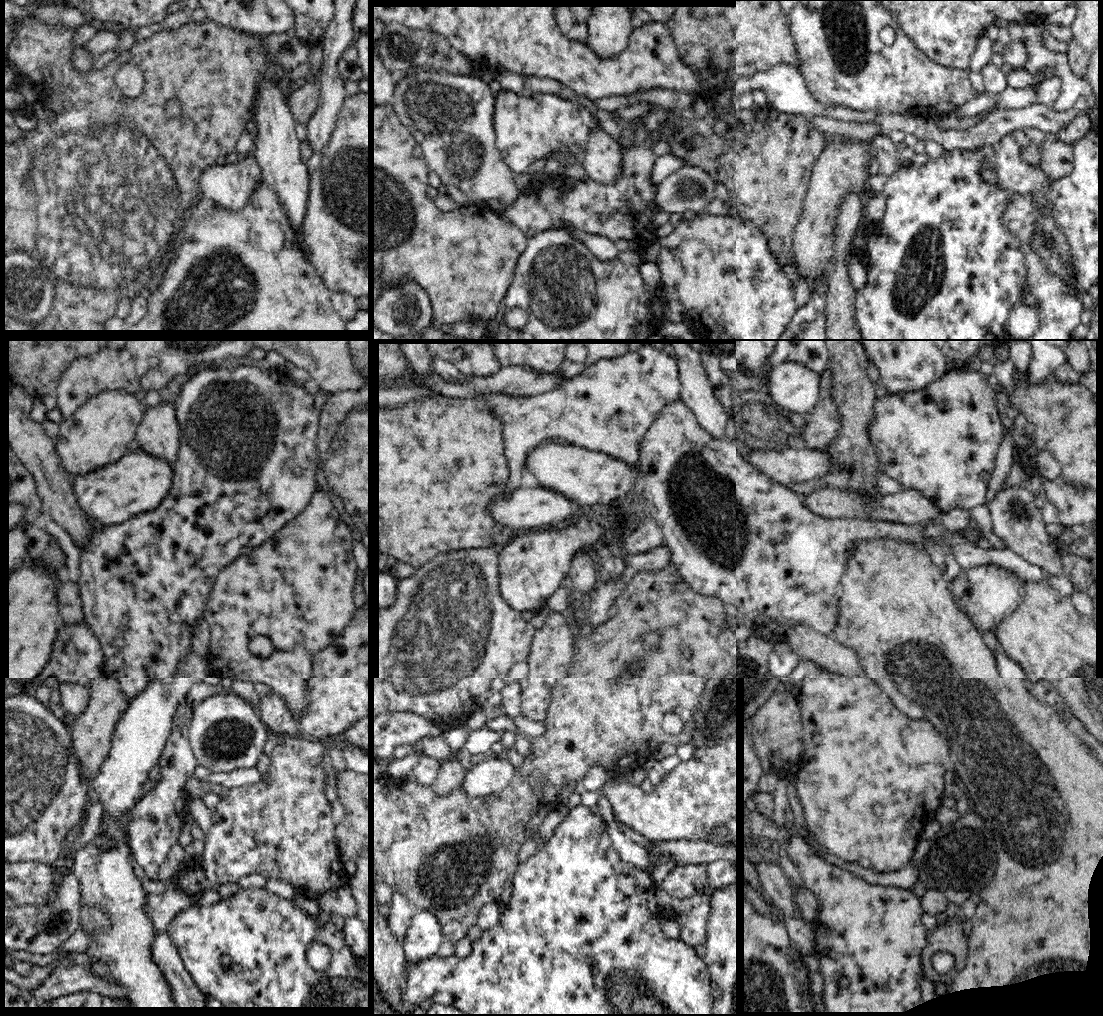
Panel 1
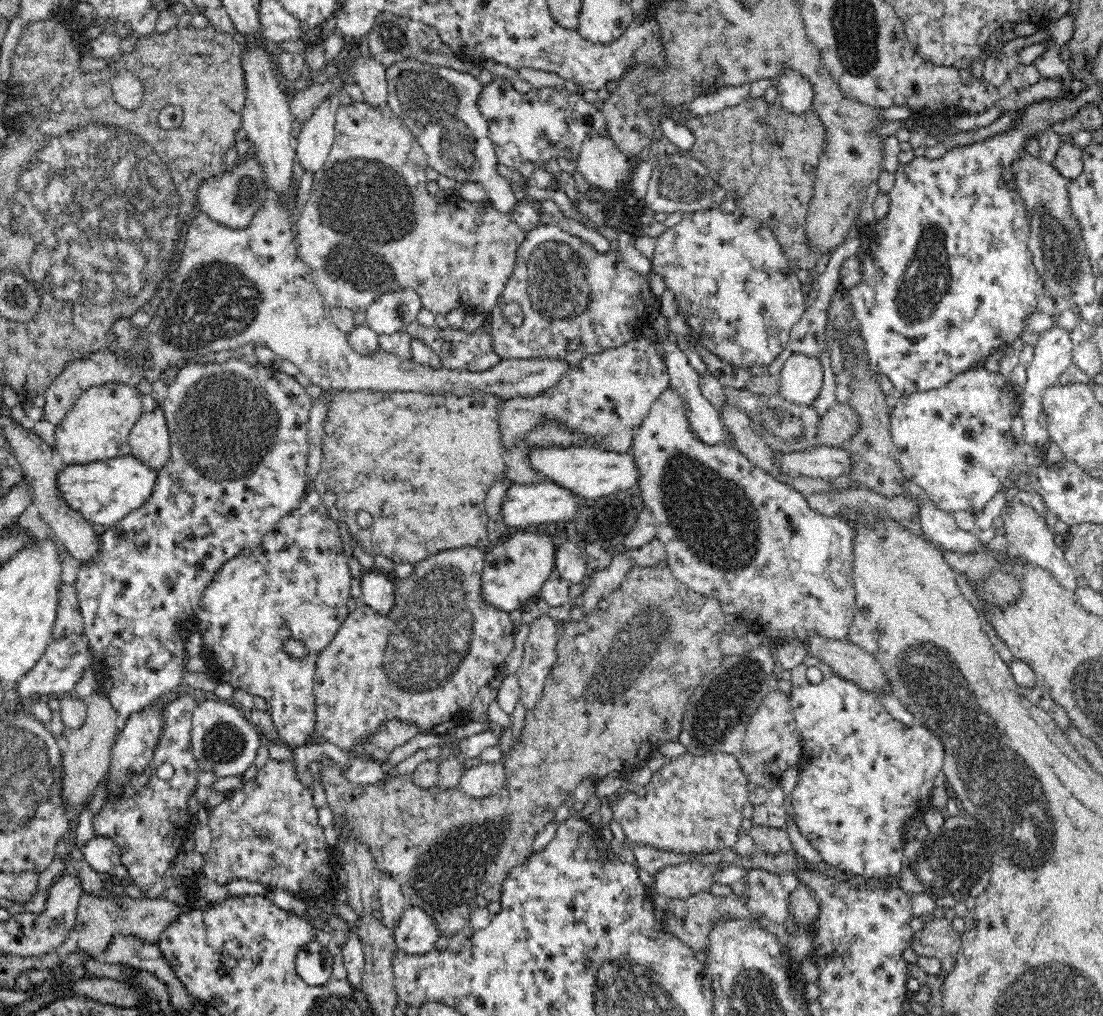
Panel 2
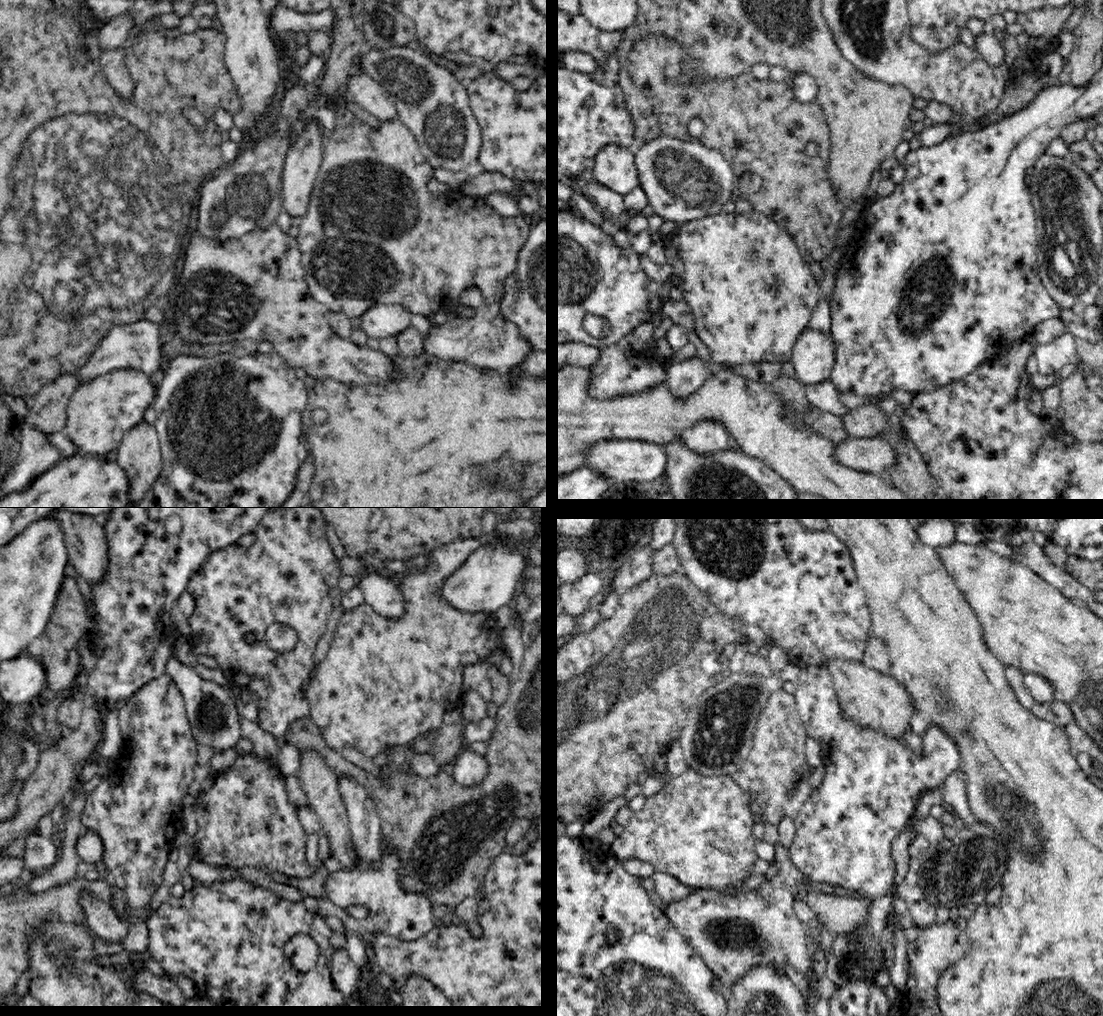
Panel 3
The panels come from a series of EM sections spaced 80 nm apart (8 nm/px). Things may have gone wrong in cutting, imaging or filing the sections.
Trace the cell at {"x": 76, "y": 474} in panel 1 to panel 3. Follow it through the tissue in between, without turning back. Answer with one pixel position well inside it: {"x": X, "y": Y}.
{"x": 100, "y": 414}

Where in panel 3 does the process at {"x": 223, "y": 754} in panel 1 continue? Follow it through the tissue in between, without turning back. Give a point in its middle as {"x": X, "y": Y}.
{"x": 212, "y": 709}

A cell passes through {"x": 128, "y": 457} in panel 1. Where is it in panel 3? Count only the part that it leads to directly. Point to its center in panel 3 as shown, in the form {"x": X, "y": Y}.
{"x": 92, "y": 491}

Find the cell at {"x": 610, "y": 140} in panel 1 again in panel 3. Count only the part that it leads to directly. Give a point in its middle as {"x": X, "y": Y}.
{"x": 615, "y": 167}

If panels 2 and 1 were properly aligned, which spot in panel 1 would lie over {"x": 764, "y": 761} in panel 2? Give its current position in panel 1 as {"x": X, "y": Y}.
{"x": 772, "y": 757}

